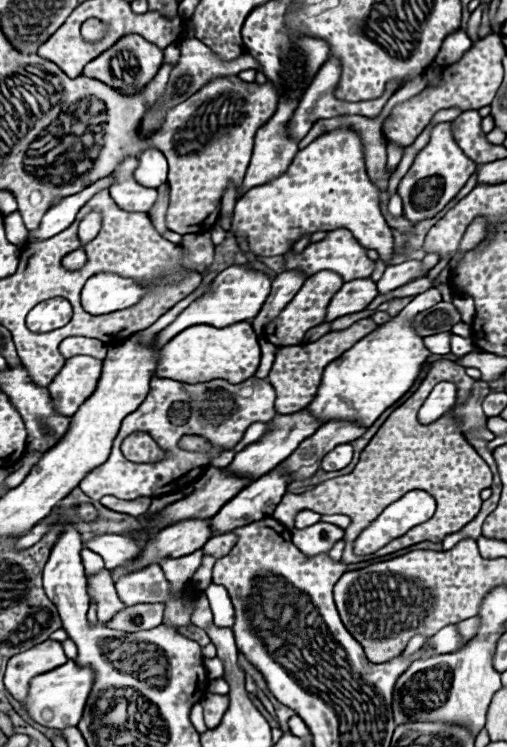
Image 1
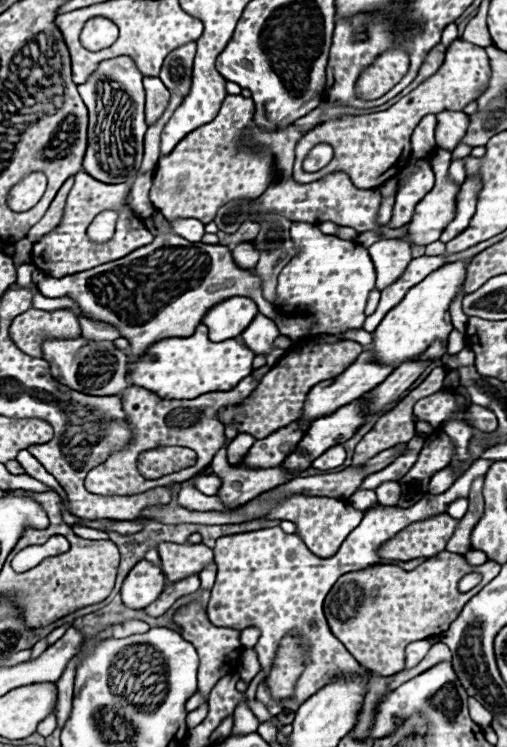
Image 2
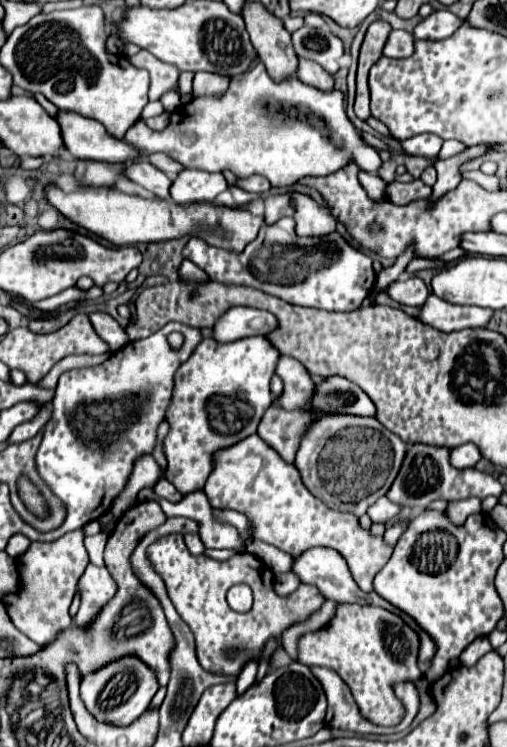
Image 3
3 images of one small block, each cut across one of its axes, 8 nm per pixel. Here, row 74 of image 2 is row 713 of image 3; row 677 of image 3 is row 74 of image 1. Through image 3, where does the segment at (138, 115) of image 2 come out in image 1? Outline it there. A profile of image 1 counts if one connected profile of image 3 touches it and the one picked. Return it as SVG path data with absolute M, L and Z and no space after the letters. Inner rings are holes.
M130 34L130 36L122 36L122 40L118 40L118 44L114 44L106 52L102 52L102 56L98 56L90 64L86 64L84 76L102 80L104 84L118 88L122 92L136 92L142 86L146 86L150 78L156 76L156 72L162 66L162 60L164 60L164 50L160 50L156 44L150 44L148 40L144 40L138 34Z

